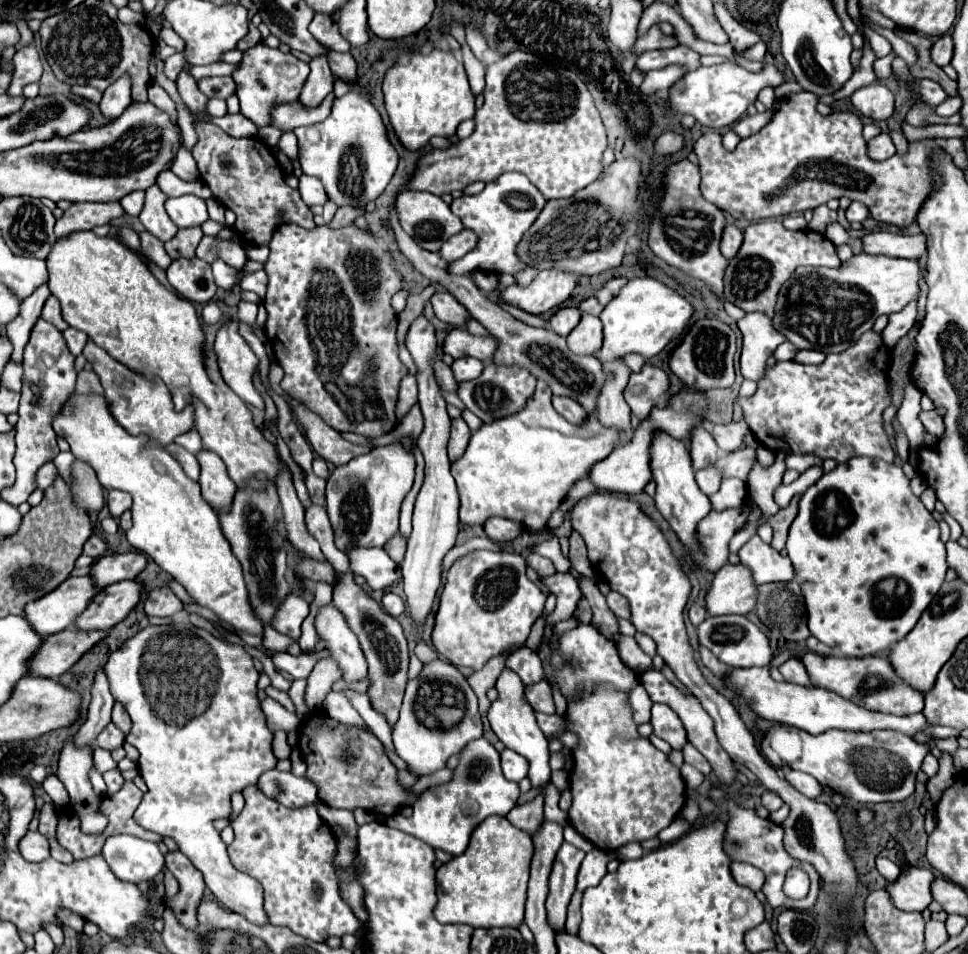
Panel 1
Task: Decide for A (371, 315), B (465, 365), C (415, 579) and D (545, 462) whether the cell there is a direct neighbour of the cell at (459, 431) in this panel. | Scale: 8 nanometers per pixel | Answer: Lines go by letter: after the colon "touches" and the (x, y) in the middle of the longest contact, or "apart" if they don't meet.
A: apart
B: apart
C: touches (447, 443)
D: touches (464, 450)

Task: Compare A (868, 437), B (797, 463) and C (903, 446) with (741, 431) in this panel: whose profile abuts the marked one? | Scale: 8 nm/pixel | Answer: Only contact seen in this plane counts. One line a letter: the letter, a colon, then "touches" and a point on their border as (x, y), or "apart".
A: touches (748, 424)
B: apart
C: apart

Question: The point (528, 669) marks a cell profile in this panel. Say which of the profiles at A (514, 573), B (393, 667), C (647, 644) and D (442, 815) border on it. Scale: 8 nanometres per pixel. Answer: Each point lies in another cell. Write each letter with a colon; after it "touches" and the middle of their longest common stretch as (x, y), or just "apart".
A: touches (517, 649)
B: apart
C: apart
D: apart

